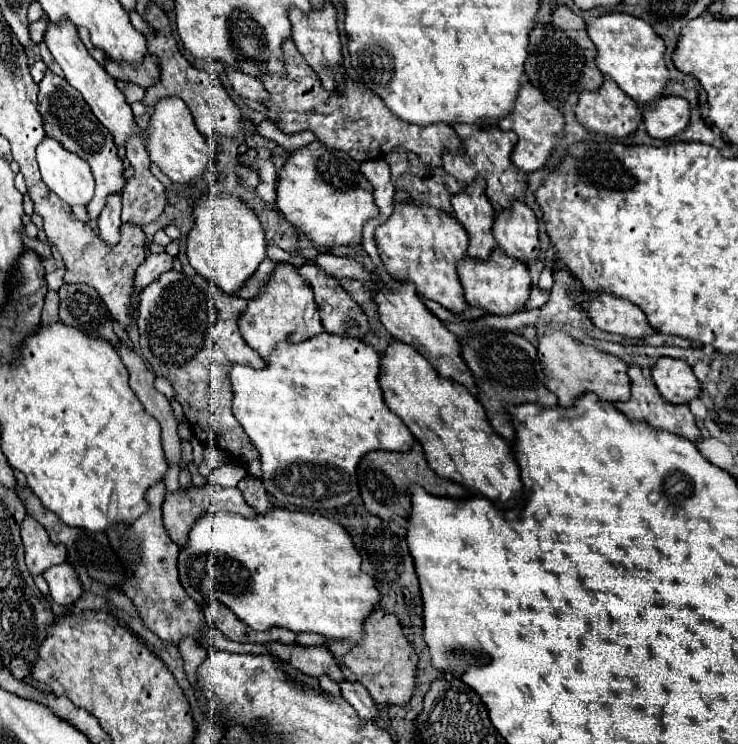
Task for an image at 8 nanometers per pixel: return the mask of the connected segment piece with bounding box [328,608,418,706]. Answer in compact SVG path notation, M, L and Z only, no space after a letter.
M378 608L366 620L364 640L360 640L360 644L340 644L340 640L328 640L328 648L340 662L346 680L362 684L376 704L404 706L410 702L416 690L416 664L418 664L414 646L404 636L406 634L400 620L392 616L388 610Z

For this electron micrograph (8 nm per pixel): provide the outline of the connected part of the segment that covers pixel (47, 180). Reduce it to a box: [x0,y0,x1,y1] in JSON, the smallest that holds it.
[38,138,94,206]

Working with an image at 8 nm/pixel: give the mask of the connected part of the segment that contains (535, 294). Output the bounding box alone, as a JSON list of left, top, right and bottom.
[528,288,550,308]

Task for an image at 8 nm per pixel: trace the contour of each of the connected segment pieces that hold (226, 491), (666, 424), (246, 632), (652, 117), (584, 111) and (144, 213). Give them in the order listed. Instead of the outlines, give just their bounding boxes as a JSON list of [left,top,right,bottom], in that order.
[[162,482,258,548],[616,368,700,444],[206,602,296,644],[644,96,690,140],[574,80,642,138],[122,116,166,226]]

